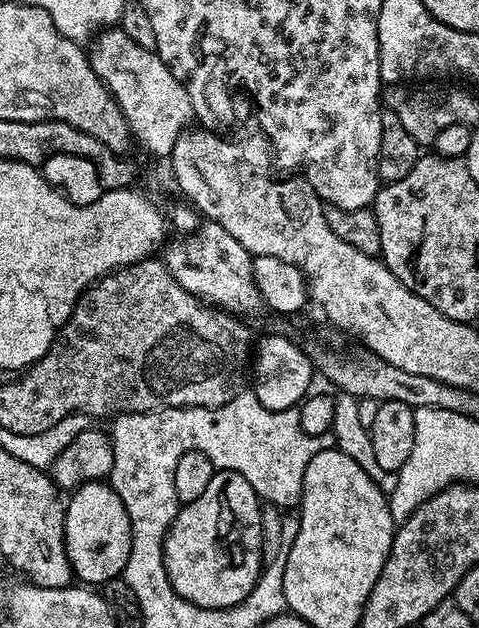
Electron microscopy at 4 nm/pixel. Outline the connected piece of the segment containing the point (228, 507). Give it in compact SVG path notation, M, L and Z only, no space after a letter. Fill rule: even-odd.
M220 469L209 479L209 487L176 512L163 540L163 562L169 583L181 599L202 609L228 609L240 605L257 583L263 548L261 500L253 487L236 471Z

